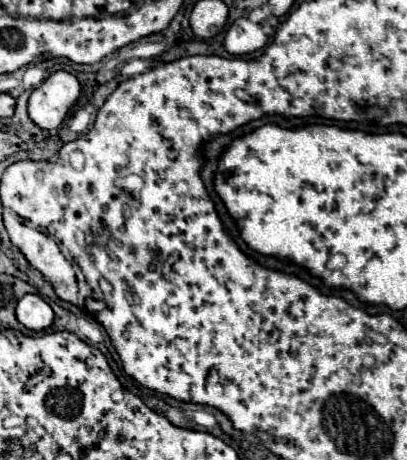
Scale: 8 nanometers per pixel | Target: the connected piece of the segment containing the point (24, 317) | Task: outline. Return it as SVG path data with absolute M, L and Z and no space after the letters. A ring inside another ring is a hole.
M27 294L17 304L17 320L25 324L29 330L41 332L47 326L51 326L55 314L51 306L39 296L39 294Z

